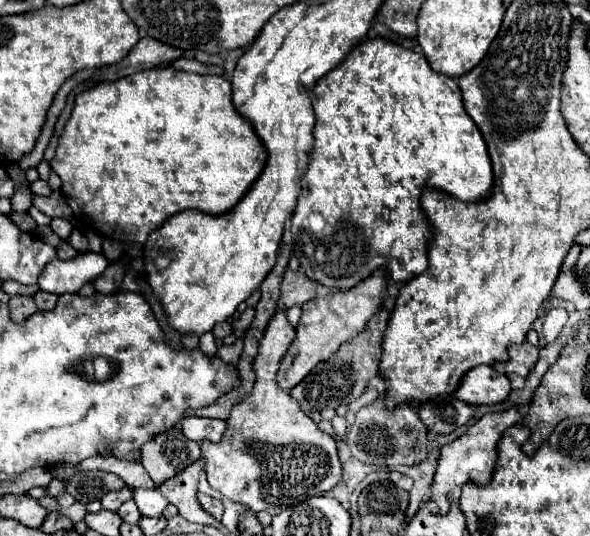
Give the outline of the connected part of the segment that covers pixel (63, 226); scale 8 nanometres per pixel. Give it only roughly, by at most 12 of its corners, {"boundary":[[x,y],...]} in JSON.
{"boundary":[[61,217],[51,219],[51,229],[65,241],[71,223]]}

